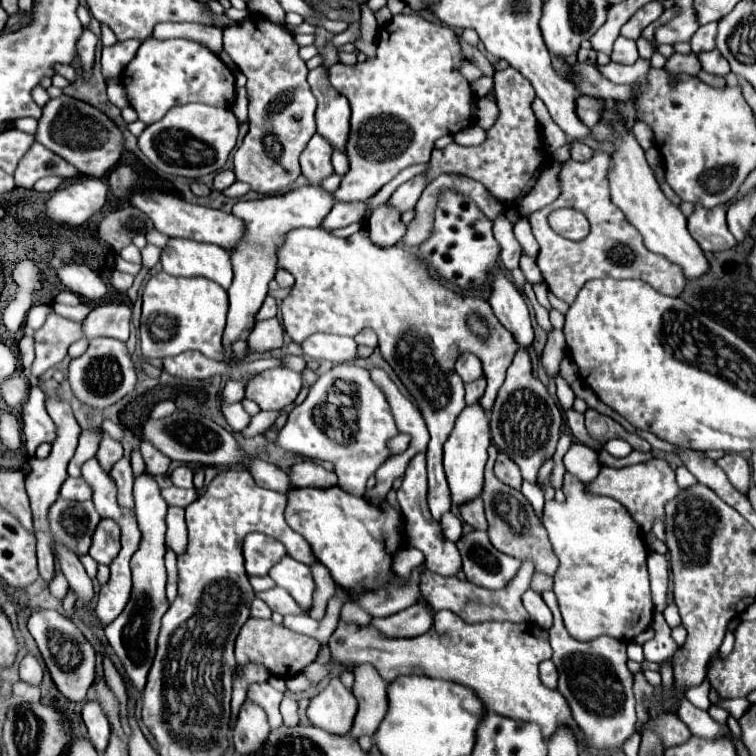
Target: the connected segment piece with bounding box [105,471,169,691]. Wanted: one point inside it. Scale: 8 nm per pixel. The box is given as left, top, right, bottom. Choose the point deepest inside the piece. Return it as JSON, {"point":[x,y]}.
{"point":[133,635]}

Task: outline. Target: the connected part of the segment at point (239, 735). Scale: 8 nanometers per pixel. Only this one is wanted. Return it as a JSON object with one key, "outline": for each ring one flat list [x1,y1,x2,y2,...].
{"outline":[[245,701,233,731,233,743,237,753,253,753,253,749,259,749,263,745,267,735,269,723,265,711,253,701]]}

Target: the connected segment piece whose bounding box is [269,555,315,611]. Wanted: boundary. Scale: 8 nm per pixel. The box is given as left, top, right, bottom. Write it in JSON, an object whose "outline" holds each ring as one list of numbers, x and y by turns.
{"outline":[[289,555,283,557,271,571,269,577,297,601,297,605,303,611,313,609,313,593,315,593,315,581,311,577,311,569]]}

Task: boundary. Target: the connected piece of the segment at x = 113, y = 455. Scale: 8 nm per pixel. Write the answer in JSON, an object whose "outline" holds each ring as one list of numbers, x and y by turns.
{"outline":[[103,435,103,441,97,451,97,461,105,469,105,473,111,473,111,467,121,459,121,455,123,455,121,443,113,441,109,435]]}

